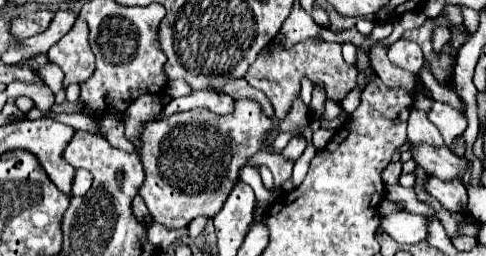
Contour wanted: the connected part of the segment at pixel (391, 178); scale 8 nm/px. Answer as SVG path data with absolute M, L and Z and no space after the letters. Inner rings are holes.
M391 162L385 170L383 170L383 182L385 184L397 184L401 176L401 162Z

